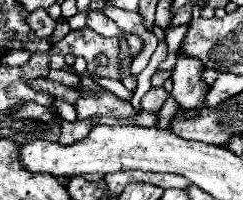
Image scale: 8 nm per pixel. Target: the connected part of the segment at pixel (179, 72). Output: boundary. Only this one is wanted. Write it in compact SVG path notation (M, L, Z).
M177 58L177 64L173 68L173 96L177 98L179 112L181 110L191 110L191 108L201 108L205 102L205 85L203 78L205 67L202 62L197 62L197 58Z

